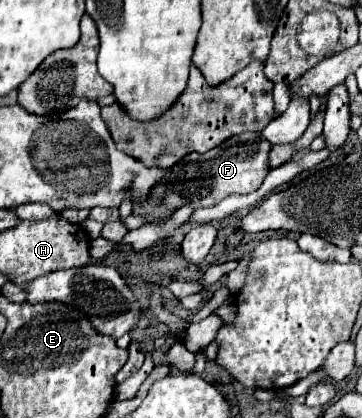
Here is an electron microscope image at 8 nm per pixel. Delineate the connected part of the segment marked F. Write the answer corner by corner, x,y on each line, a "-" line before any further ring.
242,133
230,137
228,141
212,147
206,153
188,153
170,169
180,169
180,179
168,179
164,183
164,205
168,209
178,209
184,205
190,207
212,207
224,197
234,193
252,193
262,185
262,179
268,173
268,149
272,145
262,139
260,133

